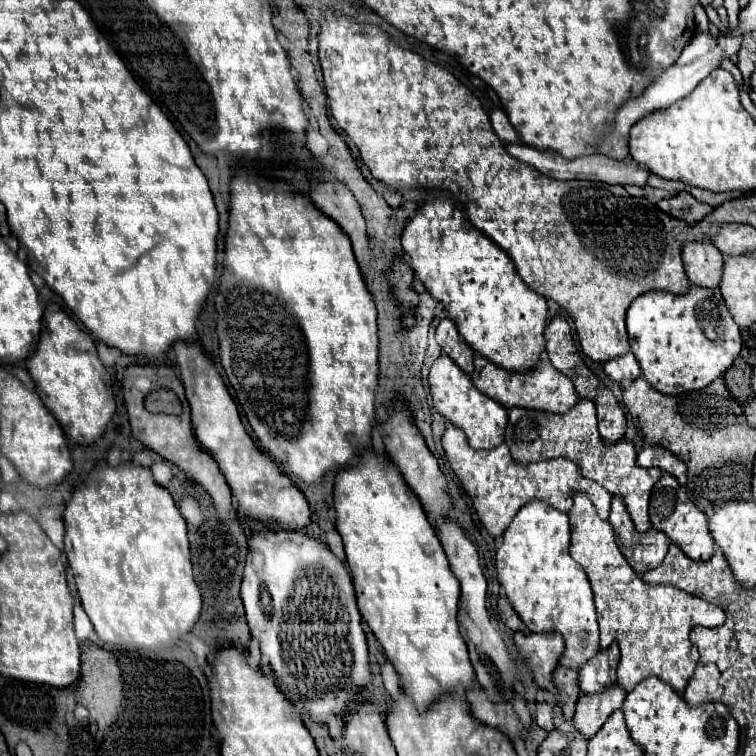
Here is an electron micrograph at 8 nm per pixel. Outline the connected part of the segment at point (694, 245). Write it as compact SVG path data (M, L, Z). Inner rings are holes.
M688 242L682 248L682 260L690 284L700 288L718 288L724 256L712 242Z

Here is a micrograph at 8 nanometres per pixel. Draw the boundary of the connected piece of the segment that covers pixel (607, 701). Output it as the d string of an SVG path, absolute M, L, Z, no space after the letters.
M616 684L610 686L608 690L594 694L594 696L580 696L578 704L576 704L576 712L574 712L574 726L578 728L578 732L582 732L584 738L592 738L608 720L608 716L622 708L626 692Z

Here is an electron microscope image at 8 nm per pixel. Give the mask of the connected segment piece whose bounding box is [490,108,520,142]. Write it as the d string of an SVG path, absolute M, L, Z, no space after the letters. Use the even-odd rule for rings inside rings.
M492 108L492 112L490 112L490 122L492 122L492 128L494 128L494 132L498 134L498 138L500 138L502 142L518 142L518 140L520 140L518 134L516 134L516 130L514 130L512 124L508 122L508 116L506 116L504 110Z

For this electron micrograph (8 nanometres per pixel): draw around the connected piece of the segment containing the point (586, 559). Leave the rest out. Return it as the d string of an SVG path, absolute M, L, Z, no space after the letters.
M574 494L574 506L568 512L570 518L570 530L572 530L572 540L570 540L570 556L584 568L592 592L594 592L594 602L596 602L596 614L598 614L598 624L600 624L600 646L608 648L612 642L618 642L620 646L620 664L618 664L618 684L626 690L632 692L636 684L646 680L648 676L656 676L662 682L670 684L678 694L682 694L688 686L688 680L692 678L698 662L698 650L690 644L690 630L694 626L706 626L706 628L716 628L724 624L726 616L724 610L700 600L694 594L688 594L680 588L674 586L650 586L642 582L642 578L630 568L626 558L622 556L616 540L614 540L614 530L606 520L600 520L596 514L594 504L590 502L588 494Z

